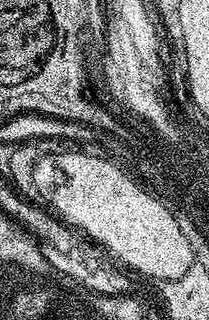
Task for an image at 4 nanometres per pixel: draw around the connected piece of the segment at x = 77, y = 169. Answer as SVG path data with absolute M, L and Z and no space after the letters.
M49 152L38 160L36 157L31 164L31 188L46 200L44 203L66 225L77 230L82 228L86 232L84 235L106 253L127 258L129 264L141 266L145 274L158 272L173 279L178 272L185 272L185 264L191 263L191 250L185 249L185 239L182 232L177 232L177 225L161 213L161 208L154 206L153 200L137 192L137 187L129 184L127 177L121 176L121 171L108 168L101 154L88 156L85 152Z

